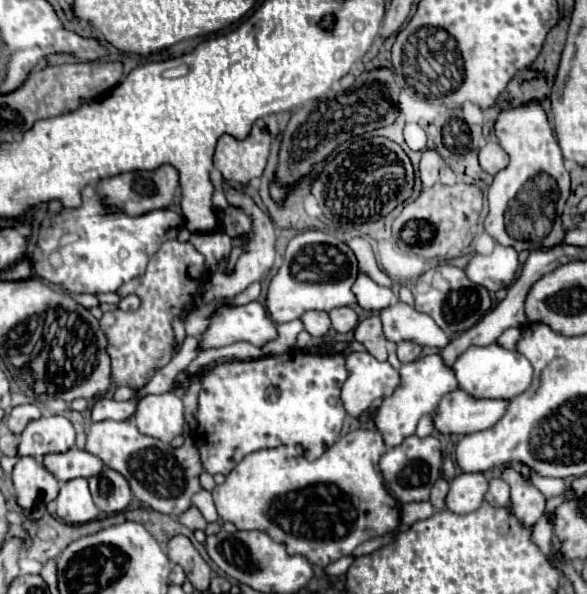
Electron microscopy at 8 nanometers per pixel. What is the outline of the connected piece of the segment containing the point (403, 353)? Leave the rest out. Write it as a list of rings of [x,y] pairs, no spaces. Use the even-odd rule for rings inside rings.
[[[403,342],[403,344],[397,344],[397,356],[399,360],[405,364],[405,362],[413,362],[421,356],[421,348],[419,344],[411,344],[411,342]]]

